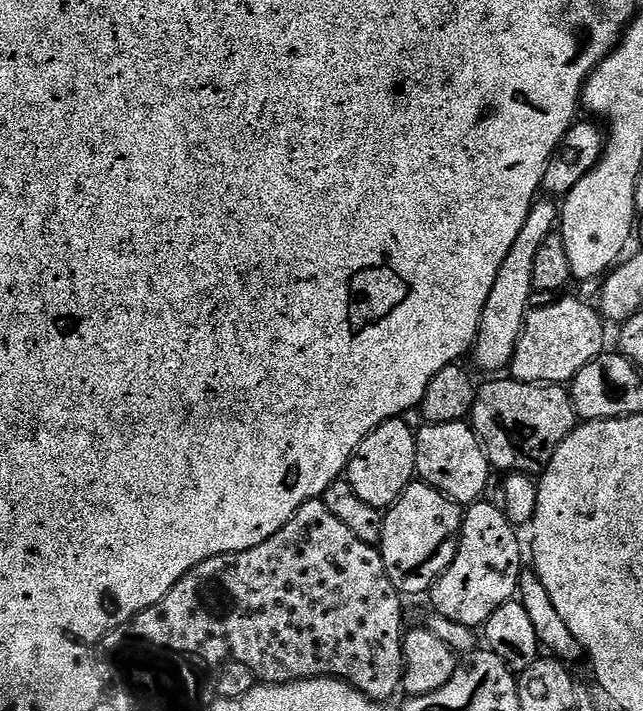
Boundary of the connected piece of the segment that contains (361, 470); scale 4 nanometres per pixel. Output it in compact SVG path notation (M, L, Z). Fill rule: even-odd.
M402 418L387 420L382 422L365 438L358 446L356 453L350 458L346 479L350 486L354 486L354 494L362 498L362 502L367 502L369 506L381 510L387 510L392 507L392 503L398 499L403 492L414 482L416 476L416 432L414 428L408 425Z

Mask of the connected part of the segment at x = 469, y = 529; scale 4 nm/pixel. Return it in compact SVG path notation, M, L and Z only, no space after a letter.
M477 502L467 509L464 524L460 527L460 549L456 551L454 562L436 580L430 589L432 604L448 620L461 624L464 628L479 629L507 600L517 595L520 586L520 540L516 537L517 529L504 514L499 503L484 504Z

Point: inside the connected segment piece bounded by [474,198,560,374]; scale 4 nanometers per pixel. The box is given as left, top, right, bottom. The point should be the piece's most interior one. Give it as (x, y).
(510, 298)

